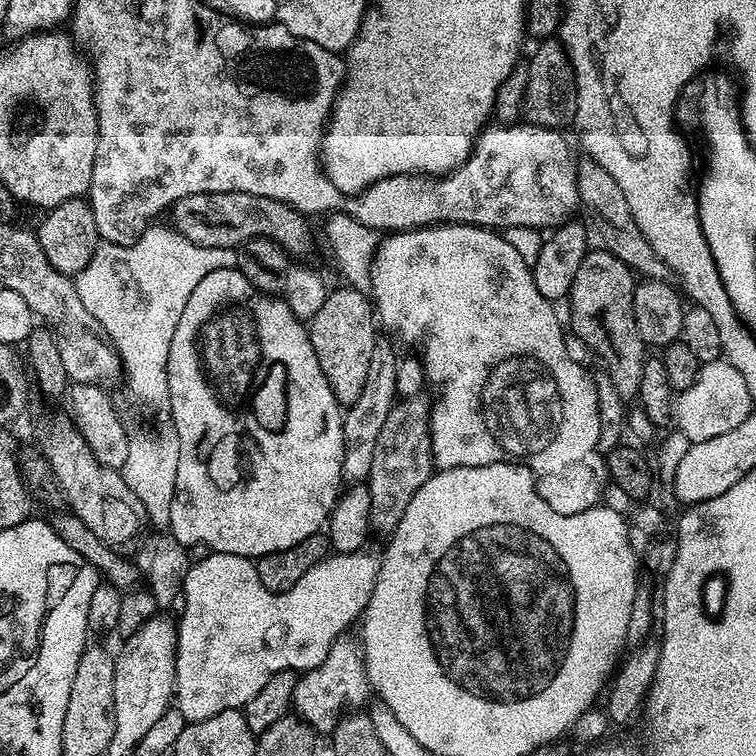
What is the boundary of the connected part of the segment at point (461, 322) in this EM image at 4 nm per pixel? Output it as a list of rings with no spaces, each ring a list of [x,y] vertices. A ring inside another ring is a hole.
[[[445,224],[429,226],[424,229],[409,230],[387,235],[379,241],[376,254],[372,257],[372,289],[375,315],[379,323],[397,332],[404,340],[420,340],[424,336],[424,354],[422,361],[424,374],[429,385],[444,384],[440,392],[444,397],[433,403],[430,408],[428,429],[432,431],[432,463],[437,469],[469,468],[470,466],[490,466],[515,462],[532,471],[538,494],[558,514],[578,514],[590,510],[601,503],[603,488],[608,480],[605,453],[600,451],[600,411],[593,377],[584,373],[584,368],[568,353],[568,344],[564,341],[564,332],[560,329],[560,320],[556,317],[553,301],[538,292],[532,277],[531,267],[522,260],[518,251],[506,242],[504,236],[490,228],[476,228],[473,224]],[[476,396],[492,396],[487,404]]]

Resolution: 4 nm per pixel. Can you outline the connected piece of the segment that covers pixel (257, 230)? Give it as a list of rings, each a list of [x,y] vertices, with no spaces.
[[[207,192],[190,194],[170,209],[171,227],[182,238],[198,246],[239,248],[249,240],[273,240],[288,252],[304,252],[312,244],[312,232],[308,229],[309,217],[290,205],[258,194],[241,192]]]

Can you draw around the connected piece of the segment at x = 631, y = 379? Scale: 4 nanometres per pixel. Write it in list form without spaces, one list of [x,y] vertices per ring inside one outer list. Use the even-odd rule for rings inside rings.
[[[589,250],[578,267],[570,293],[572,332],[604,363],[614,390],[624,402],[637,395],[646,359],[646,345],[634,322],[634,290],[638,280],[625,262],[605,250]]]

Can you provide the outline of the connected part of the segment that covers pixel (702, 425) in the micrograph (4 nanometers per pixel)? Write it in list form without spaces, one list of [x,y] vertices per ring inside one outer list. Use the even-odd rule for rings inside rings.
[[[721,358],[701,364],[698,378],[686,386],[674,400],[674,428],[686,434],[690,444],[706,442],[706,438],[718,438],[718,434],[726,434],[734,430],[734,426],[746,422],[746,418],[754,411],[754,402],[750,392],[746,390],[746,380],[734,366]]]

